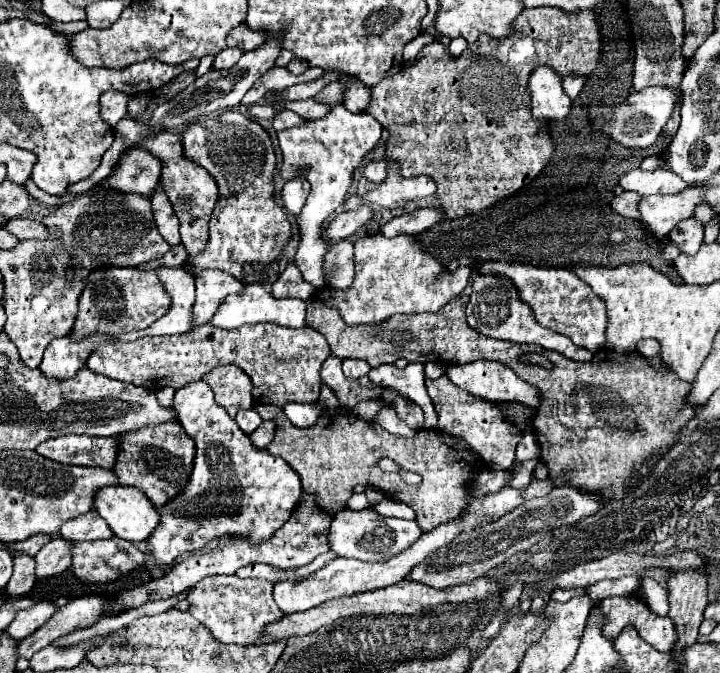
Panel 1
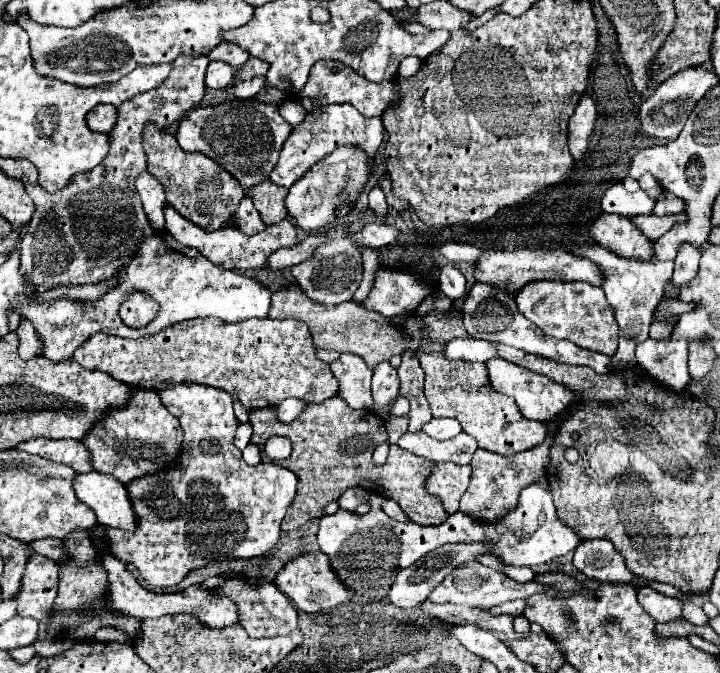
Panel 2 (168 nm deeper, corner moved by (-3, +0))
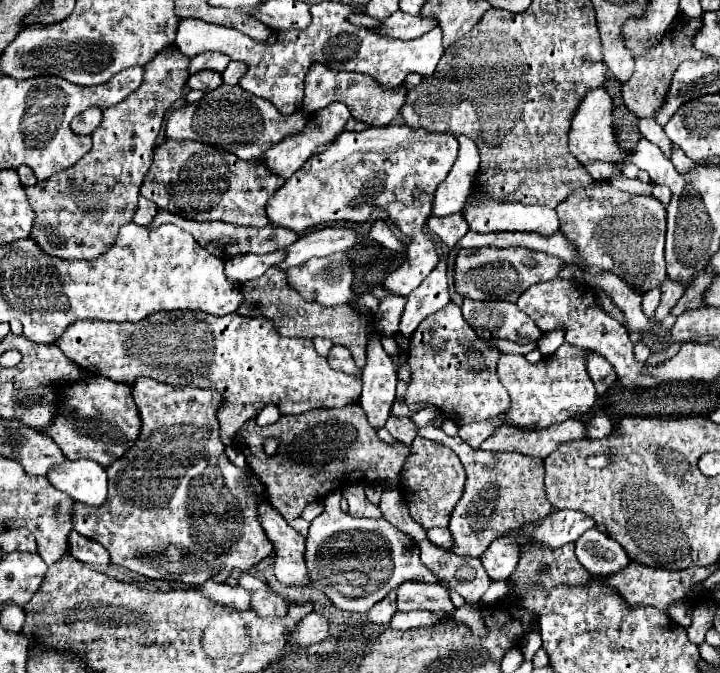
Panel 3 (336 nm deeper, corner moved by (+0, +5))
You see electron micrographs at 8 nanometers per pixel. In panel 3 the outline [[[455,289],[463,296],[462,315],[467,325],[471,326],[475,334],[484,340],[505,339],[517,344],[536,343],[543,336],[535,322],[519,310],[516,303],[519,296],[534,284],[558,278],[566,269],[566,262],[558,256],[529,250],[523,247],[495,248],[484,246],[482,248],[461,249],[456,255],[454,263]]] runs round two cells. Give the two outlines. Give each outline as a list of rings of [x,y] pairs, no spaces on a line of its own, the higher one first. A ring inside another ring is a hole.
[[[523,247],[461,249],[454,263],[455,289],[472,300],[493,300],[517,303],[519,296],[534,284],[558,278],[566,262],[558,256]]]
[[[463,297],[462,315],[467,325],[484,340],[505,339],[529,344],[538,342],[543,336],[535,322],[519,310],[516,303]]]

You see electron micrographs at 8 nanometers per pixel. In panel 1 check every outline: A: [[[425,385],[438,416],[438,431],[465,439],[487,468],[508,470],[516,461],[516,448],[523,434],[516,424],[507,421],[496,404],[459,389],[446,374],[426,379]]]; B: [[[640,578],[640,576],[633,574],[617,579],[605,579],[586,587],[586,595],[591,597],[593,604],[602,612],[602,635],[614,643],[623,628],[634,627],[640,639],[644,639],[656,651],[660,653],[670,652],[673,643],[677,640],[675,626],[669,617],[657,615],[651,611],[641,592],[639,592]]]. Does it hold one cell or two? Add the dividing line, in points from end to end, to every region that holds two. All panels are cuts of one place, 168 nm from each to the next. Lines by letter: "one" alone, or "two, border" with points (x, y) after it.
A: one
B: two, border (638, 591), (629, 594), (606, 596), (595, 605)

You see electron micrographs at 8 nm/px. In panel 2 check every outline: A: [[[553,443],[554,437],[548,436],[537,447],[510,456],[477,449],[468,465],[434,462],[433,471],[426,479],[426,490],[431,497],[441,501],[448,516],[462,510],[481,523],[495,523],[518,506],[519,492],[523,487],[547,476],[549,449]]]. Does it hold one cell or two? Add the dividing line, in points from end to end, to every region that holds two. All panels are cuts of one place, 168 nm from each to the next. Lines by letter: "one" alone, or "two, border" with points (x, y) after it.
A: two, border (470, 464), (469, 483), (459, 498), (459, 509)

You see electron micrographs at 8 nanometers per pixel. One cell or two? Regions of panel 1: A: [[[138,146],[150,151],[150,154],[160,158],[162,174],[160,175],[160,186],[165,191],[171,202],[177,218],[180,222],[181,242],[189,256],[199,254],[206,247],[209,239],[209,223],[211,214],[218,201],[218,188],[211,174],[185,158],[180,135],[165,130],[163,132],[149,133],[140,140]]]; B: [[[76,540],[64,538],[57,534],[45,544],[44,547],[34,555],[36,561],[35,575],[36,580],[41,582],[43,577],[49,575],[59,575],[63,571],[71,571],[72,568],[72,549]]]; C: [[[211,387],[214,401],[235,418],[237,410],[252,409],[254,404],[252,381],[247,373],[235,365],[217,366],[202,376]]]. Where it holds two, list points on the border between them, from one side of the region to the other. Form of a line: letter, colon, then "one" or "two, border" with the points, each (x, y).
A: one
B: one
C: one

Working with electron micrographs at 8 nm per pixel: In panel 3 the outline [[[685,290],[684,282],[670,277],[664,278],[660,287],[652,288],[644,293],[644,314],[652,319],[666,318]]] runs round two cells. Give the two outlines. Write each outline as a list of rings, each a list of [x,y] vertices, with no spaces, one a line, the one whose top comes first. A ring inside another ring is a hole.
[[[670,277],[664,278],[660,286],[660,304],[654,318],[660,320],[670,315],[671,308],[681,299],[685,290],[684,282]]]
[[[660,287],[652,288],[648,292],[644,293],[644,314],[648,318],[654,318],[654,314],[660,304]]]

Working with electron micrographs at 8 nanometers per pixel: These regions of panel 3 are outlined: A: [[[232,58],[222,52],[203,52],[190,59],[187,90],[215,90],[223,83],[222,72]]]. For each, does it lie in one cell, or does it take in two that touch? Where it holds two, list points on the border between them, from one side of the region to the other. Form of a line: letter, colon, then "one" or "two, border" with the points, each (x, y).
A: two, border (221, 73), (215, 69), (199, 69), (190, 74)

